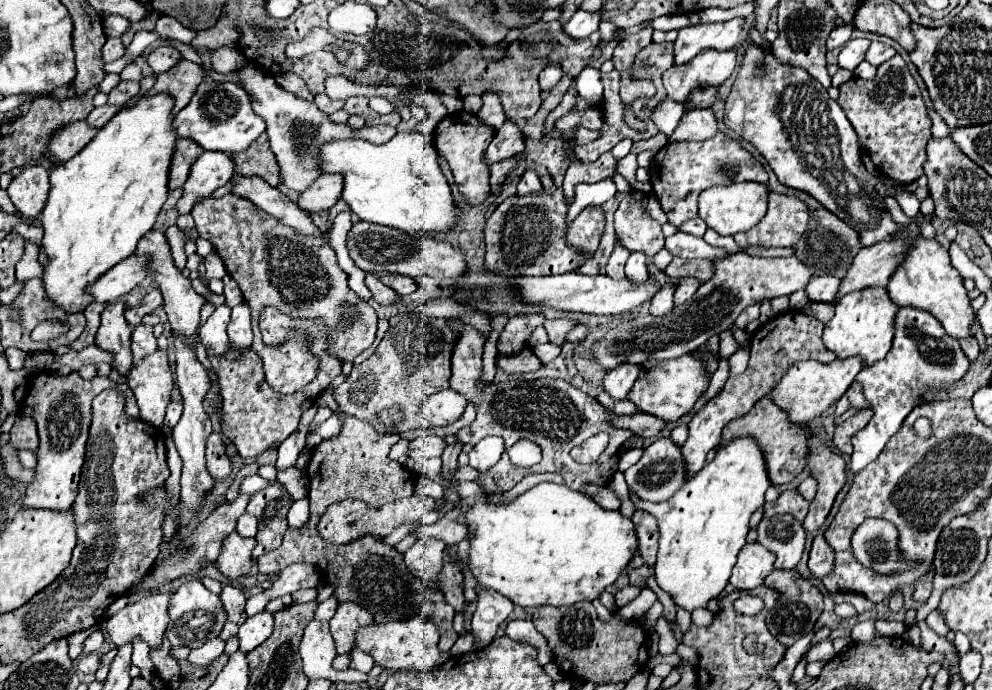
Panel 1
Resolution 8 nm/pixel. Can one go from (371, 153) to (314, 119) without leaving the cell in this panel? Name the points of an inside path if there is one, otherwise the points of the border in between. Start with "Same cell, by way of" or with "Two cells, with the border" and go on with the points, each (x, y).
Two cells, with the border (320, 175), (316, 167), (317, 156), (319, 148), (325, 142), (334, 139), (362, 138), (373, 144), (382, 144), (391, 140), (397, 133)

